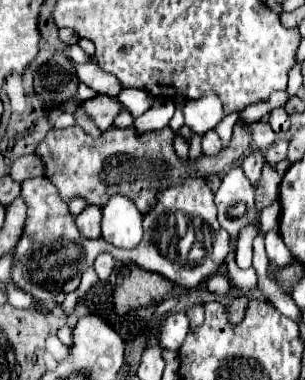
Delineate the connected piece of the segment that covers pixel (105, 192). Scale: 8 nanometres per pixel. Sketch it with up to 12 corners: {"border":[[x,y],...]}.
{"border":[[234,126],[214,158],[182,160],[174,132],[50,130],[36,154],[64,202],[128,196],[142,214],[158,190],[222,174],[276,140]]}

